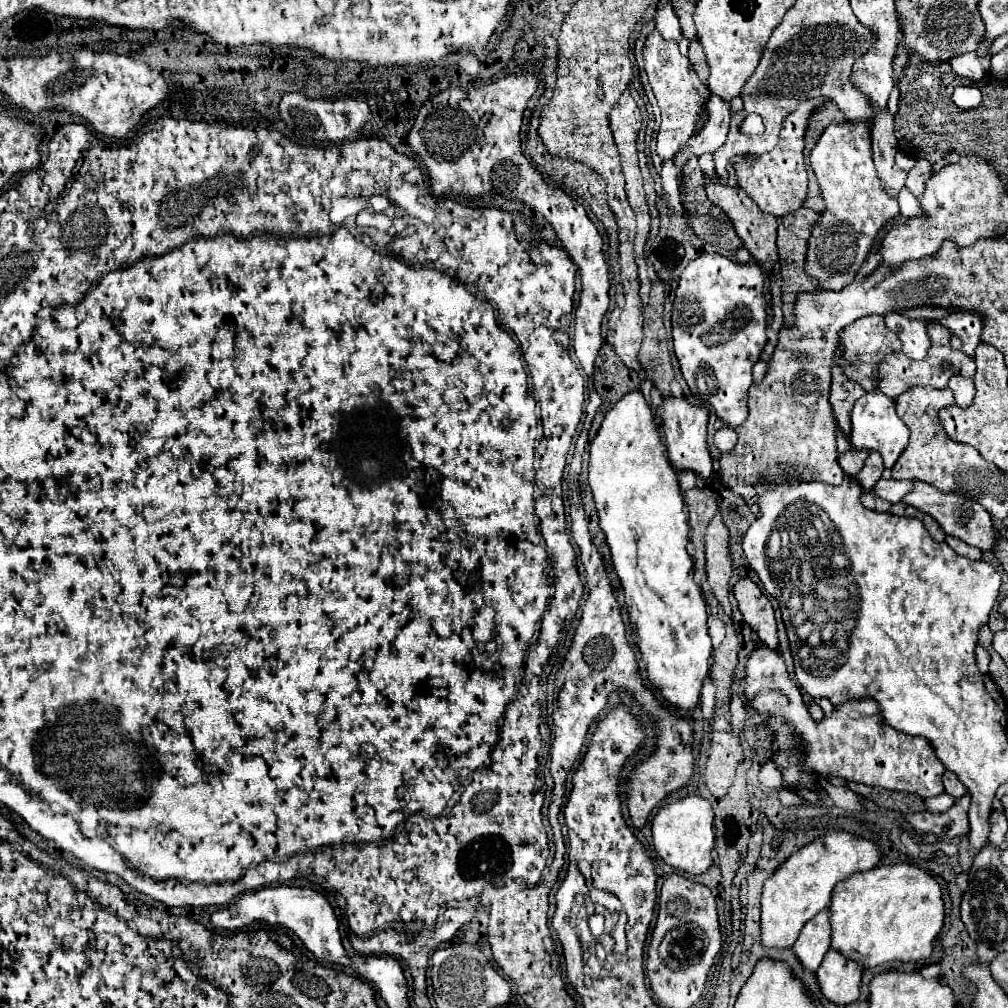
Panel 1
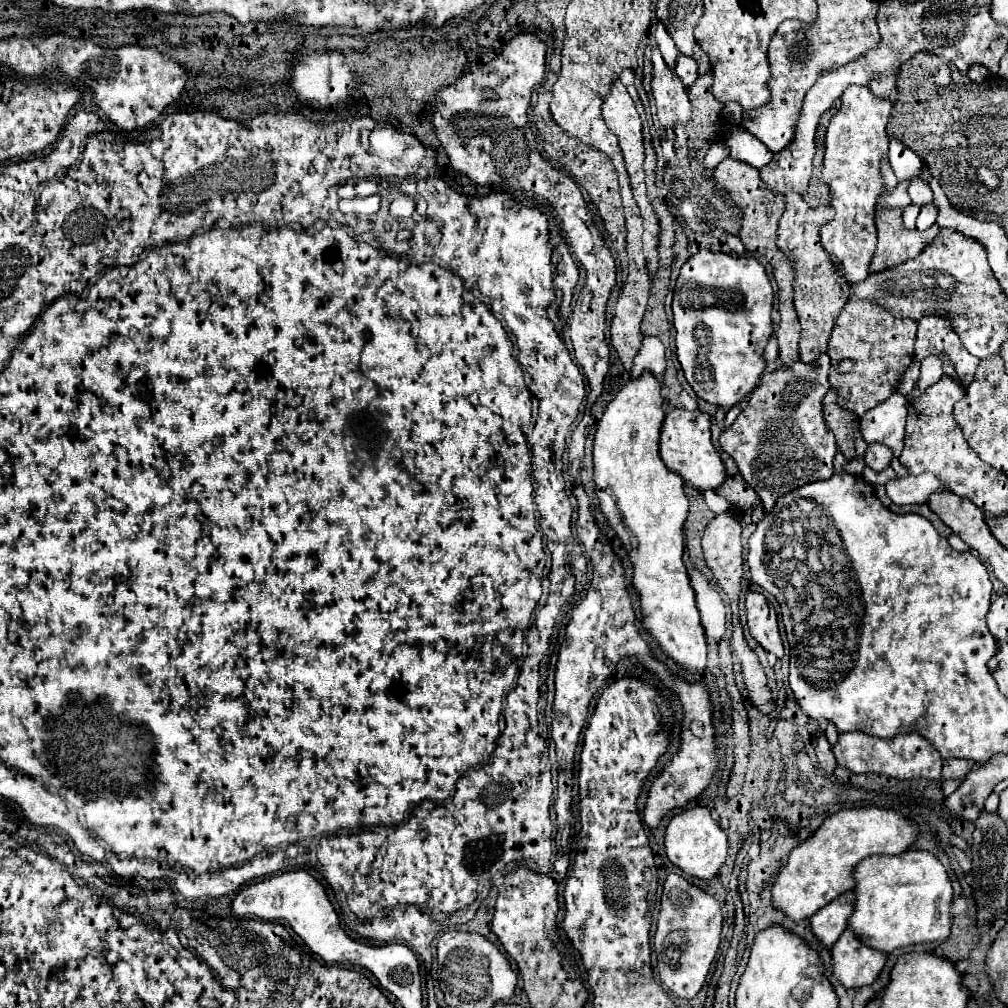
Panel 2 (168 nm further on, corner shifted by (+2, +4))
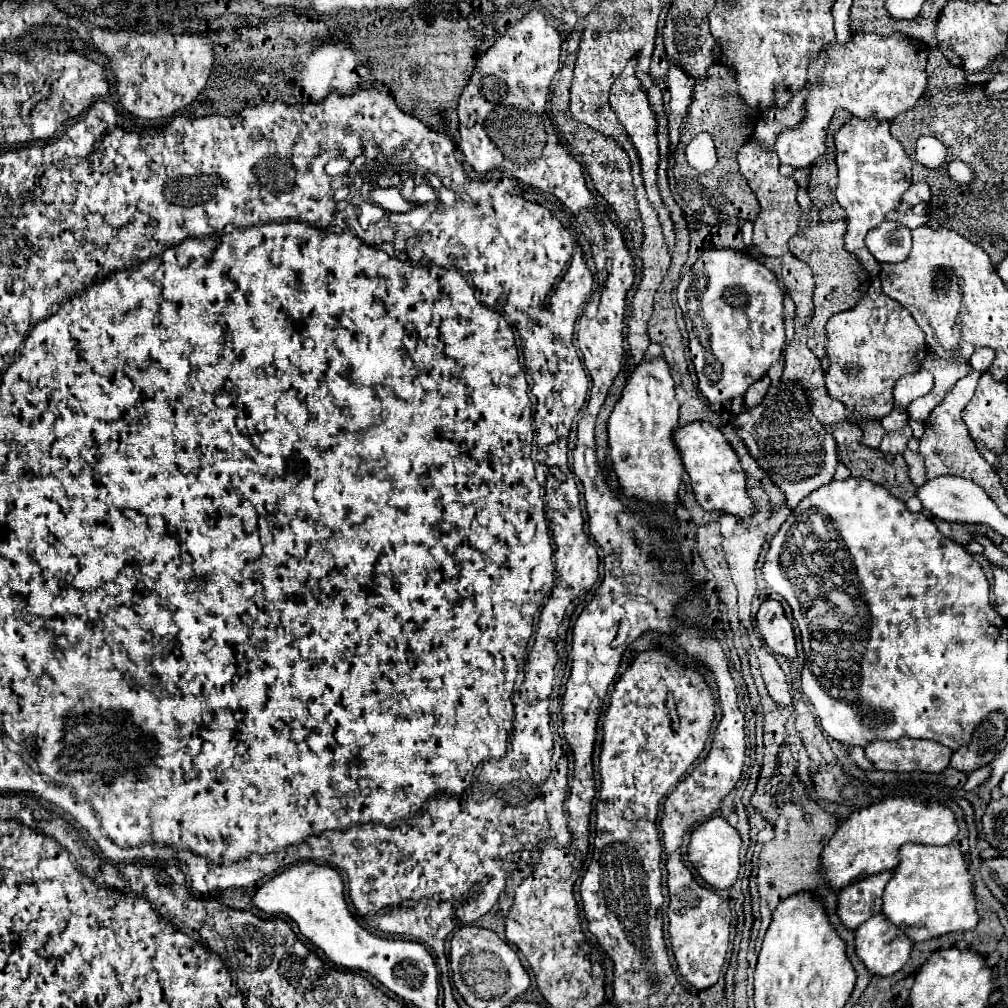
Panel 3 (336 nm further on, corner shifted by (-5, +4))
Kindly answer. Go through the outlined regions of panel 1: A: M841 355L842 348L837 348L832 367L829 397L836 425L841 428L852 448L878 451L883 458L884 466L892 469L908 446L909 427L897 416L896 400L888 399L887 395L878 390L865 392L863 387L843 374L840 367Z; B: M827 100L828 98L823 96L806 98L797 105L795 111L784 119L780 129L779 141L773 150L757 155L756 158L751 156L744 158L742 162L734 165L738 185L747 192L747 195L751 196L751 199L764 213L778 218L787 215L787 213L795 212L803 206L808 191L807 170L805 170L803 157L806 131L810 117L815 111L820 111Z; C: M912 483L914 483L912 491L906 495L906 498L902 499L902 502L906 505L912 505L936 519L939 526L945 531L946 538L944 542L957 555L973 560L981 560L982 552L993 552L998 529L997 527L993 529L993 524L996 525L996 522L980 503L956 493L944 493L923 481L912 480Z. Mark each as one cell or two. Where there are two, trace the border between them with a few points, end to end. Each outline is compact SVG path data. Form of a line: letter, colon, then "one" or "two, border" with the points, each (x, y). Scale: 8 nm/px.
A: two, border (866, 393), (851, 407), (851, 428), (847, 438)
B: one
C: two, border (946, 535), (951, 534), (964, 542), (977, 546), (982, 551)

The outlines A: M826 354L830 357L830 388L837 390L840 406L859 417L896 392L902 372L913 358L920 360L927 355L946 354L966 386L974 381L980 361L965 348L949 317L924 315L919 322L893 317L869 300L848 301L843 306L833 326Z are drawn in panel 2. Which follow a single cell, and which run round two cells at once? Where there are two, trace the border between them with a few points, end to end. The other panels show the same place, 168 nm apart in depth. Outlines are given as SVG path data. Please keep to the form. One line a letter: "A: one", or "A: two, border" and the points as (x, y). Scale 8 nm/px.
A: two, border (918, 322), (913, 348), (914, 357)

